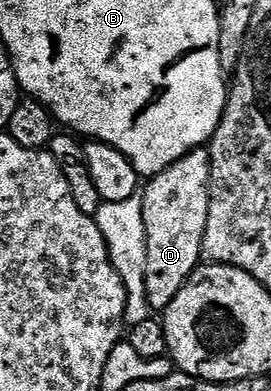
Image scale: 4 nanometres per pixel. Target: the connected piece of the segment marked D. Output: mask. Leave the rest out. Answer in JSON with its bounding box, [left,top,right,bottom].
[140,147,211,313]

